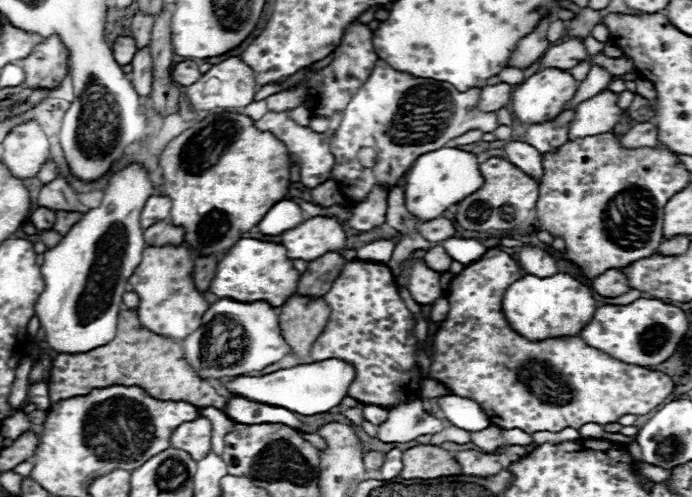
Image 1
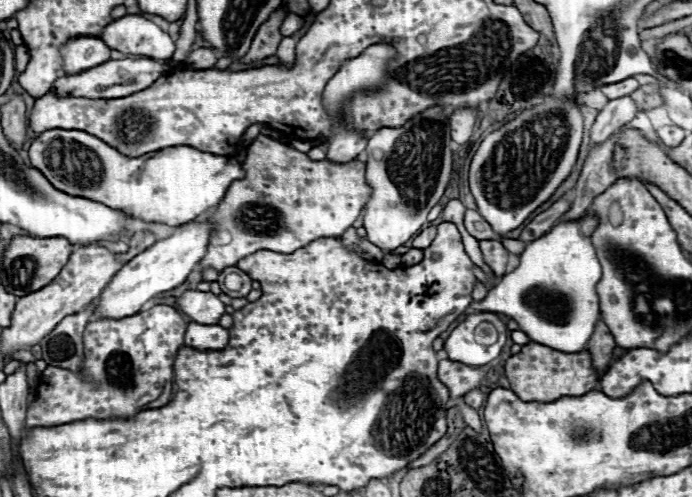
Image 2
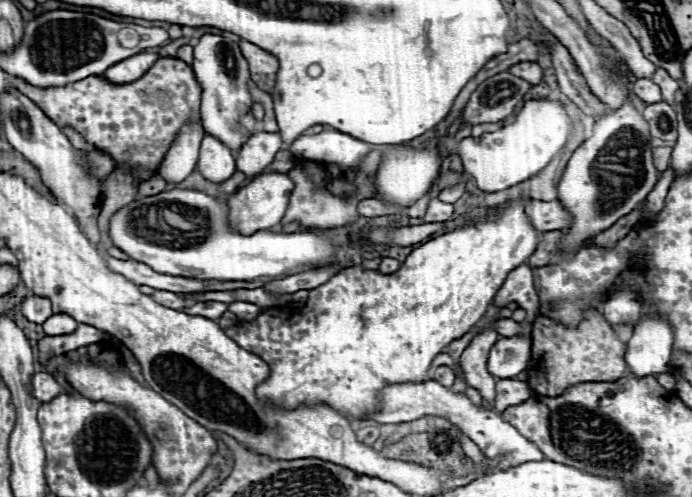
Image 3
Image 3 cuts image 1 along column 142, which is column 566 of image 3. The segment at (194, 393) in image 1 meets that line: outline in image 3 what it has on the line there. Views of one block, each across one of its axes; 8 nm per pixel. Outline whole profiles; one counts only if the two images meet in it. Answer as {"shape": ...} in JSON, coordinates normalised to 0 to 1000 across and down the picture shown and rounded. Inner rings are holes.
{"shape":[[[850,624],[835,660],[821,660],[789,636],[769,652],[769,724],[763,773],[780,797],[809,797],[818,781],[841,769],[890,769],[905,748],[905,692],[893,684],[884,656],[861,624]]]}

